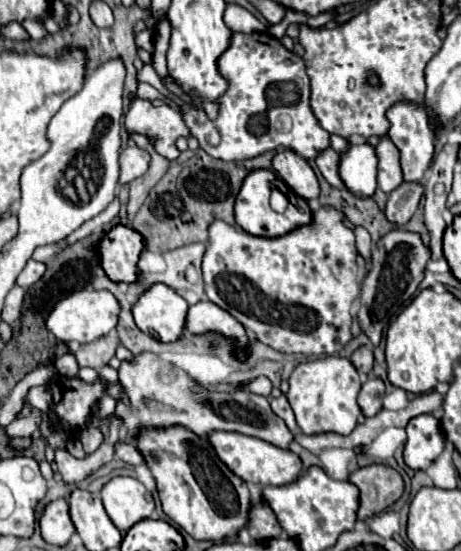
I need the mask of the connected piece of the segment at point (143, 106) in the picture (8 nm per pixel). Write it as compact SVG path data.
M135 99L129 113L125 115L125 129L129 133L141 133L145 137L155 137L155 151L169 161L175 161L180 152L175 147L179 137L189 137L189 127L185 125L179 111L169 105L153 107L145 99Z

